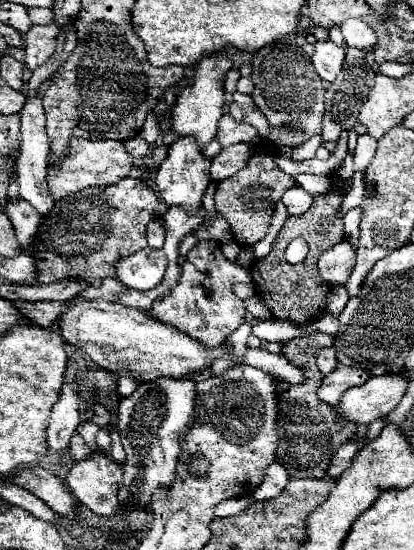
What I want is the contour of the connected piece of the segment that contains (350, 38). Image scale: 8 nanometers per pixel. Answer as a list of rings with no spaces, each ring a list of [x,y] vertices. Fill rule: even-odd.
[[[350,18],[346,20],[342,26],[340,26],[346,42],[350,48],[356,48],[356,46],[374,46],[376,44],[376,36],[374,36],[374,30],[362,22],[362,20],[356,20],[356,18]]]

